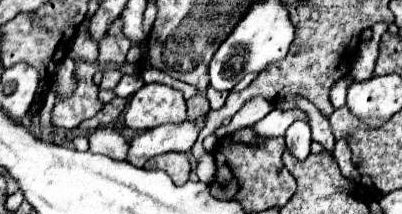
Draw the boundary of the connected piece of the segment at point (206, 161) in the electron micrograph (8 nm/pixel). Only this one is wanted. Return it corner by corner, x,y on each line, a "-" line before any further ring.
204,153
198,163
196,163
196,175
200,181
204,183
212,183
214,181
214,175
216,175
216,165
214,165
214,159
210,153

